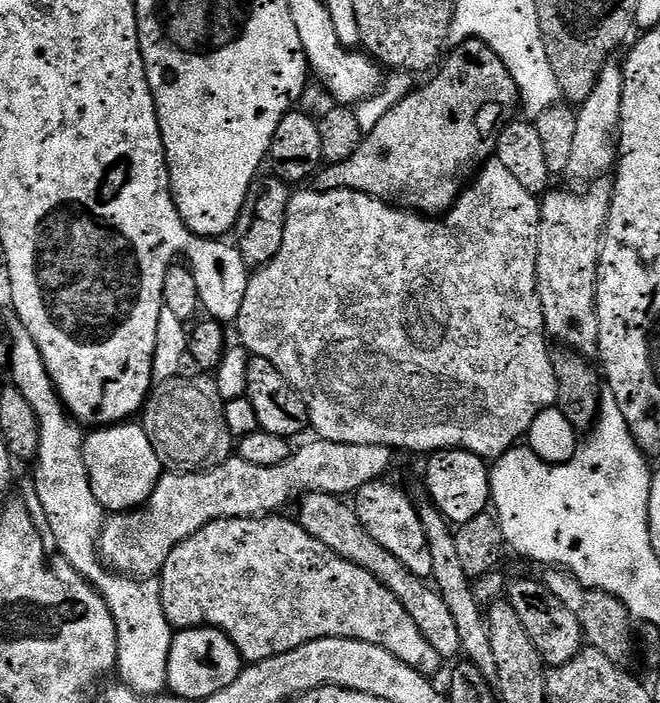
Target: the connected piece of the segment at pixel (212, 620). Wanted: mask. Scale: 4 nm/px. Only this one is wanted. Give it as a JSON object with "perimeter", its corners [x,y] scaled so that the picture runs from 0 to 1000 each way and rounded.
{"perimeter":[[[430,731],[326,740],[306,748],[300,760],[288,760],[282,771],[258,782],[258,794],[252,794],[239,824],[245,868],[262,895],[327,893],[350,908],[364,926],[365,940],[376,945],[433,930],[433,925],[452,925],[452,919],[482,908],[536,908],[567,913],[567,919],[591,925],[591,930],[609,936],[615,947],[650,964],[659,963],[670,945],[670,935],[661,929],[658,919],[639,908],[633,885],[615,873],[615,862],[609,862],[609,856],[579,828],[573,828],[567,817],[518,794],[464,760],[461,750],[447,738],[435,740]]]}

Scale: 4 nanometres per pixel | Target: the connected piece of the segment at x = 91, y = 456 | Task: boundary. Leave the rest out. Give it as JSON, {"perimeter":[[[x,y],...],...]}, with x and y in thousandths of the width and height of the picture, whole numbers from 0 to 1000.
{"perimeter":[[[212,600],[167,603],[135,613],[127,622],[127,656],[142,706],[164,731],[214,723],[233,703],[245,676],[245,657]]]}

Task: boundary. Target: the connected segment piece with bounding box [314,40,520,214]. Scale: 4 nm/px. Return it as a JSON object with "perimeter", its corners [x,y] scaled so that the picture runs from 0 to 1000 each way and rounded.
{"perimeter":[[[709,57],[686,67],[655,111],[638,131],[623,129],[579,165],[567,185],[553,192],[548,208],[536,213],[536,225],[486,238],[476,252],[477,272],[547,273],[595,296],[623,299],[632,304],[677,302],[697,280],[697,255],[709,249],[714,252],[718,242],[750,223],[752,203],[761,185],[783,164],[788,129],[779,111],[773,111],[773,100],[767,100],[767,88],[761,88],[761,83],[755,83],[755,77],[748,77],[748,71],[738,68],[729,57]]]}

